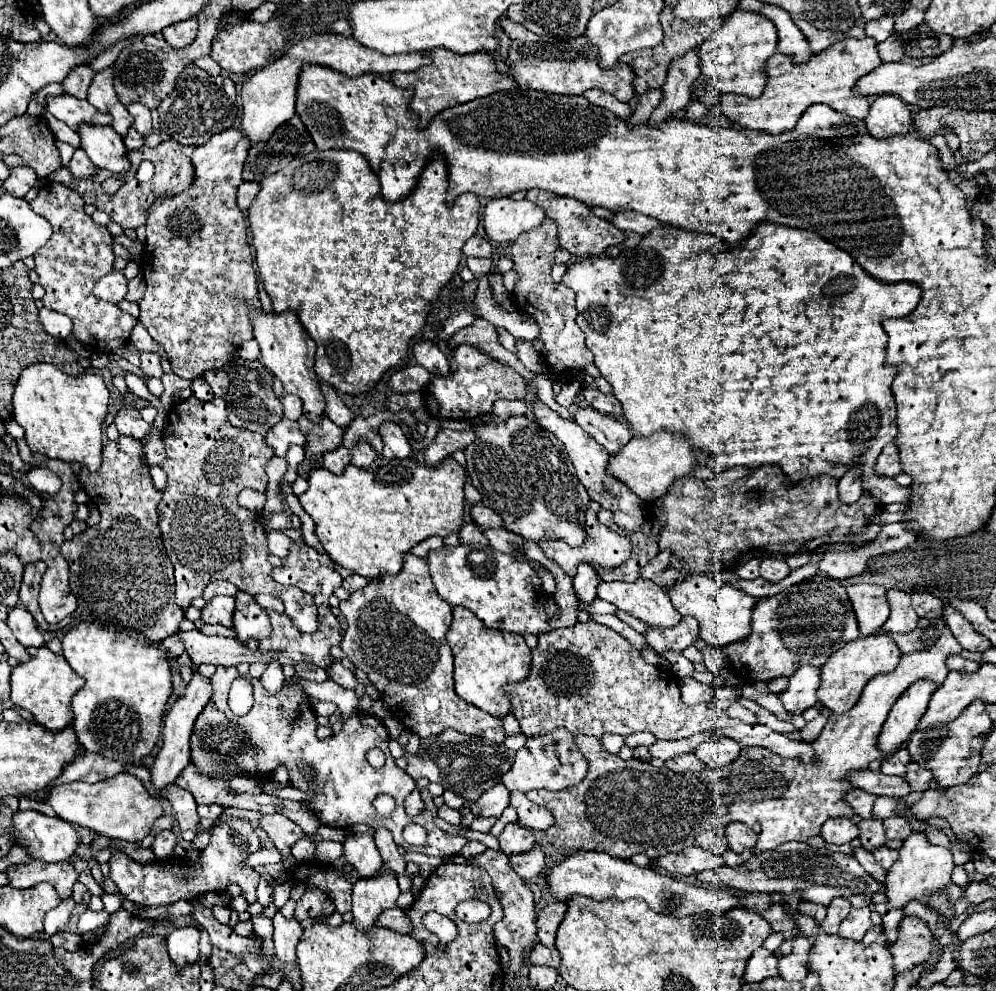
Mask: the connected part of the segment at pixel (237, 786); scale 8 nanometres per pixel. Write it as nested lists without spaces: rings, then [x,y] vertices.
[[[232,777],[230,787],[236,793],[256,793],[256,791],[260,793],[264,785],[258,779],[252,779],[252,777]]]

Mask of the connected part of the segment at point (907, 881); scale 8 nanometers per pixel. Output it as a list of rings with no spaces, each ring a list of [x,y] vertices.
[[[914,831],[908,839],[904,839],[904,845],[900,847],[900,857],[898,861],[892,865],[892,869],[888,871],[888,877],[884,881],[884,889],[888,895],[888,905],[878,905],[878,913],[882,915],[882,927],[886,933],[886,941],[894,941],[898,935],[898,923],[904,917],[902,915],[902,907],[912,901],[912,899],[920,899],[926,893],[933,894],[932,902],[929,909],[940,915],[949,917],[952,914],[952,906],[954,902],[948,901],[943,894],[938,894],[938,889],[944,889],[950,881],[954,863],[952,863],[952,853],[950,849],[944,847],[936,847],[928,841],[926,833],[922,831]]]

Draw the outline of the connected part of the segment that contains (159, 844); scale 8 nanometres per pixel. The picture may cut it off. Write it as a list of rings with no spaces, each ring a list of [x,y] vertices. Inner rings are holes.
[[[162,831],[160,835],[156,835],[156,839],[152,843],[152,851],[154,851],[156,859],[168,859],[172,855],[174,847],[176,847],[174,831]]]

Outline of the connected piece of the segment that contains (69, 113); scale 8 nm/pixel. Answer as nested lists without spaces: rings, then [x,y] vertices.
[[[66,93],[56,95],[56,97],[46,97],[46,111],[52,113],[56,119],[64,121],[72,129],[78,129],[80,123],[110,125],[112,121],[108,113],[100,113],[86,99],[76,99]]]

